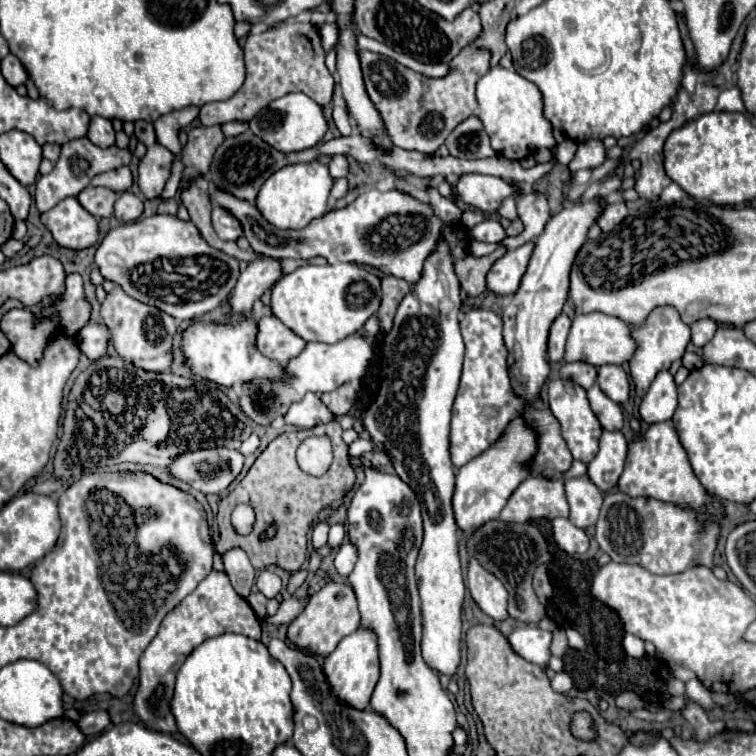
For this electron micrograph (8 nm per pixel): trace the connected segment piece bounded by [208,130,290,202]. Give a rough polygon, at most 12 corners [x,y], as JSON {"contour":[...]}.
{"contour":[[246,130],[226,138],[208,178],[254,202],[286,154]]}

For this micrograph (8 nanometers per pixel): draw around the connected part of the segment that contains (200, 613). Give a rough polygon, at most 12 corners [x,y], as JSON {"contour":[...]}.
{"contour":[[212,570],[140,656],[134,714],[178,734],[174,678],[204,640],[262,640],[252,606]]}

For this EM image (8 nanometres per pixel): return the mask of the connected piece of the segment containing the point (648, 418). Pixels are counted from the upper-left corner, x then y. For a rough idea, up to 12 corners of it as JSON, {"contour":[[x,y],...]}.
{"contour":[[668,370],[658,372],[640,404],[646,424],[674,416],[676,384]]}

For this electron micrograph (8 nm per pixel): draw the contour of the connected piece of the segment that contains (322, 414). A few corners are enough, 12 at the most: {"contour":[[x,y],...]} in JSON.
{"contour":[[306,394],[284,416],[296,428],[334,420],[318,394]]}

